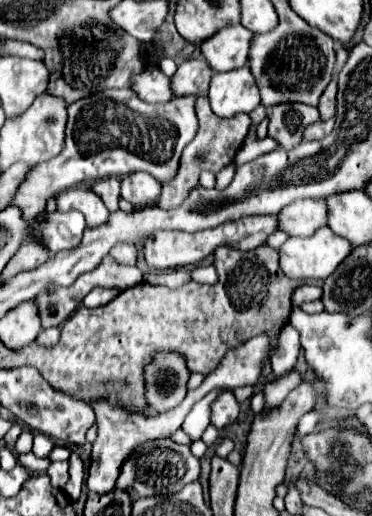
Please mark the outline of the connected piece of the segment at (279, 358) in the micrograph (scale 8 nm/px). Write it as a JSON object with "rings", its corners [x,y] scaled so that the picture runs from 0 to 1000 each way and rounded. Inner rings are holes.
{"rings":[[[763,636],[747,651],[747,674],[726,694],[731,725],[758,729],[758,725],[774,725],[774,717],[790,717],[801,686],[806,686],[801,643],[790,636]]]}

